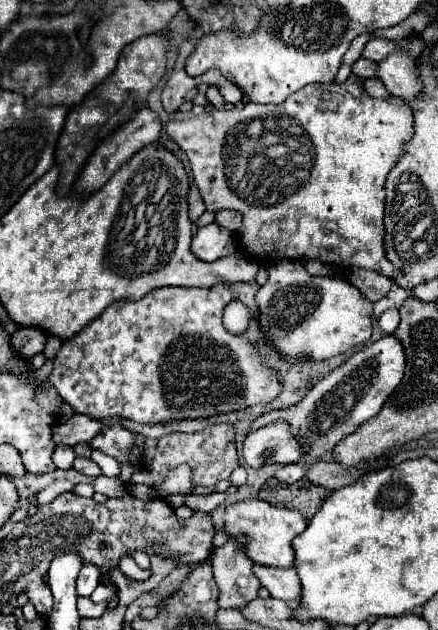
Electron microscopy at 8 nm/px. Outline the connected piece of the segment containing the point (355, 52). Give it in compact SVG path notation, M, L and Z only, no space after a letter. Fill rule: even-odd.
M371 32L357 36L357 38L351 42L351 46L349 46L349 50L347 50L347 54L345 54L343 62L347 62L347 64L353 64L353 62L355 62L355 60L361 56L361 52L363 52L365 44L367 44L371 38L373 38L373 34L371 34Z

